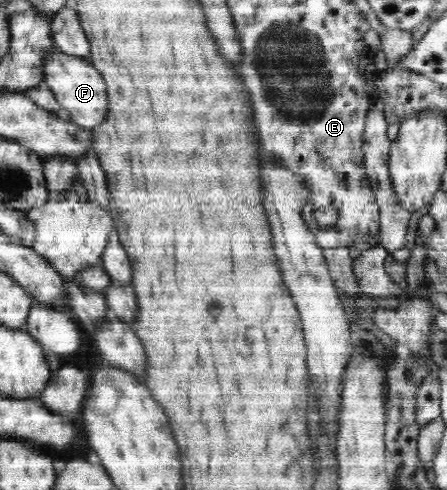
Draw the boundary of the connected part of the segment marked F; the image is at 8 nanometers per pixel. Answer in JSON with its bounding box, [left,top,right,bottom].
[44,51,107,129]

